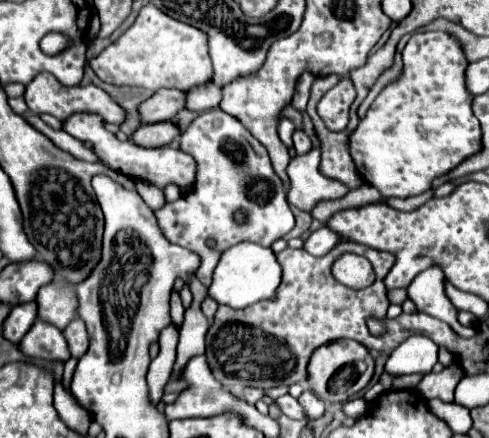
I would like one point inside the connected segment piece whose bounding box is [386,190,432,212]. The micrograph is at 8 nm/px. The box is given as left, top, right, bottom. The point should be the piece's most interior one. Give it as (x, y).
(405, 204)

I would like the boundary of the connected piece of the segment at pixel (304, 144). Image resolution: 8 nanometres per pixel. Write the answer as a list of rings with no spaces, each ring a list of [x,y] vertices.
[[[296,130],[292,136],[294,148],[298,155],[306,154],[312,148],[312,142],[310,138],[302,132],[302,130]]]

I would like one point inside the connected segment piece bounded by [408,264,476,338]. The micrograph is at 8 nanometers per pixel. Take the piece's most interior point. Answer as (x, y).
(427, 291)

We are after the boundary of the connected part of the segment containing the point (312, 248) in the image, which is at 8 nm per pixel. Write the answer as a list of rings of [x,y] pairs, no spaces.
[[[322,226],[304,240],[304,250],[312,256],[324,256],[336,246],[336,242],[340,242],[340,236],[328,230],[328,226]]]

